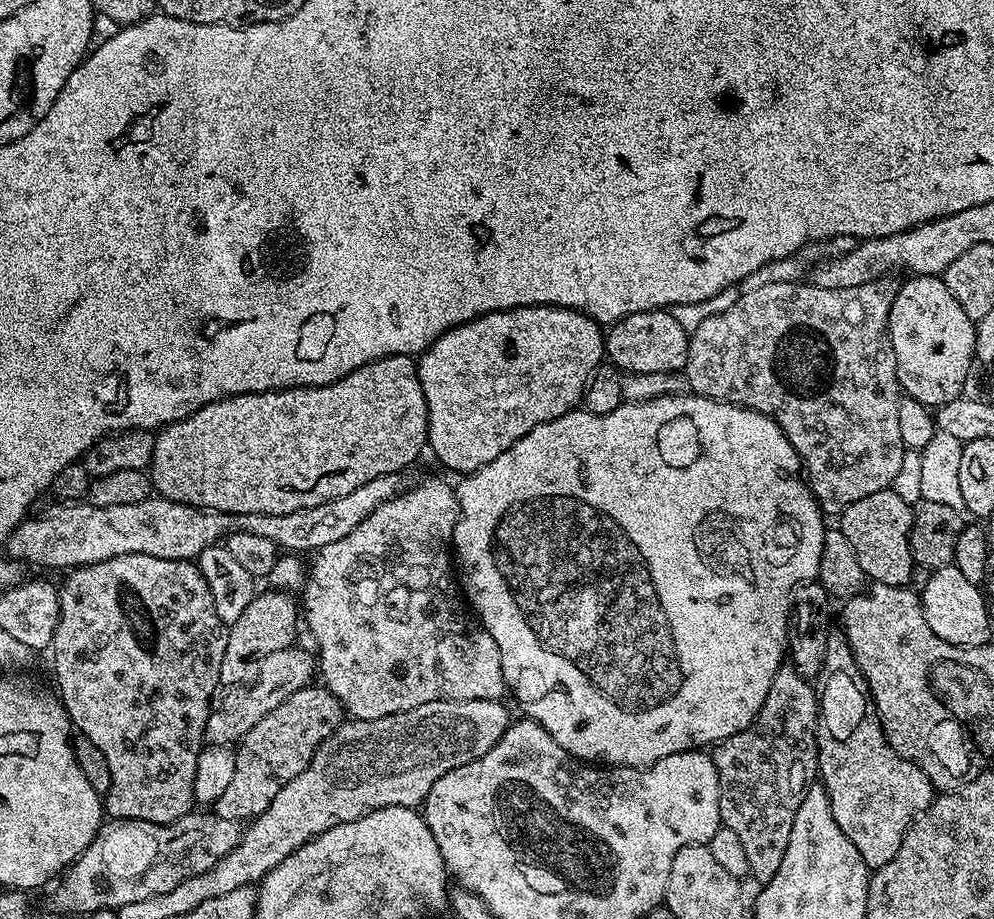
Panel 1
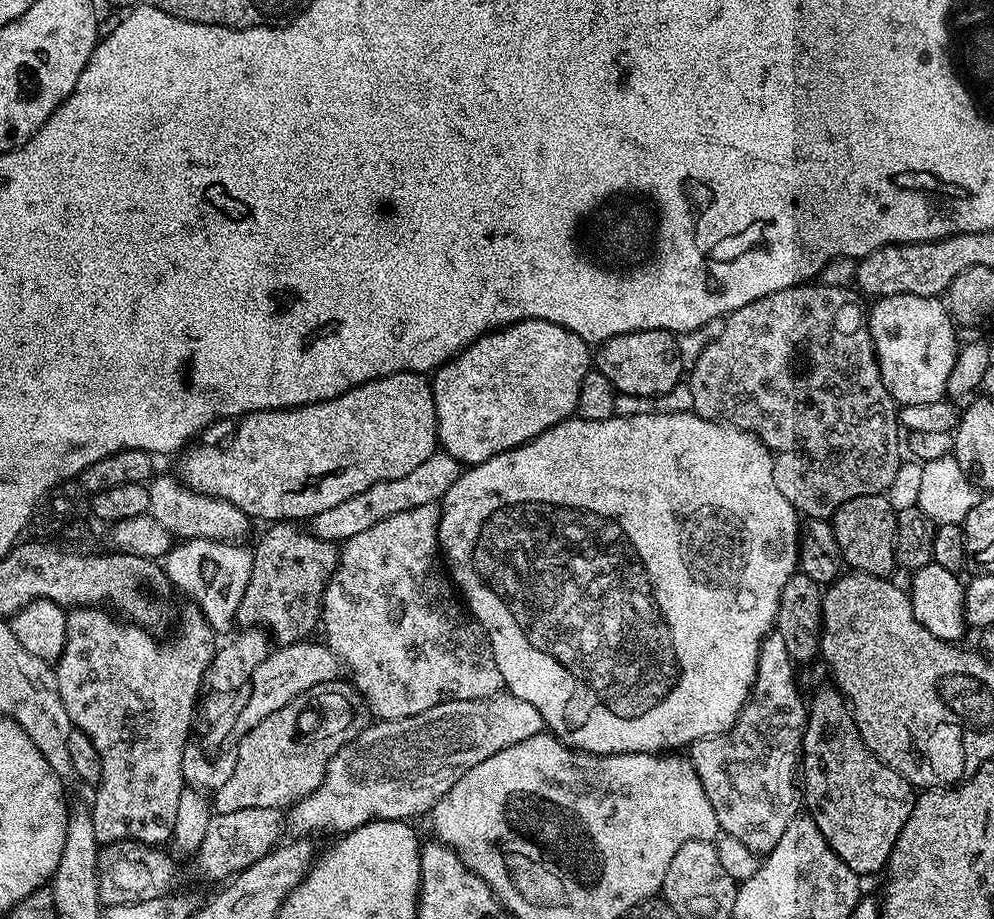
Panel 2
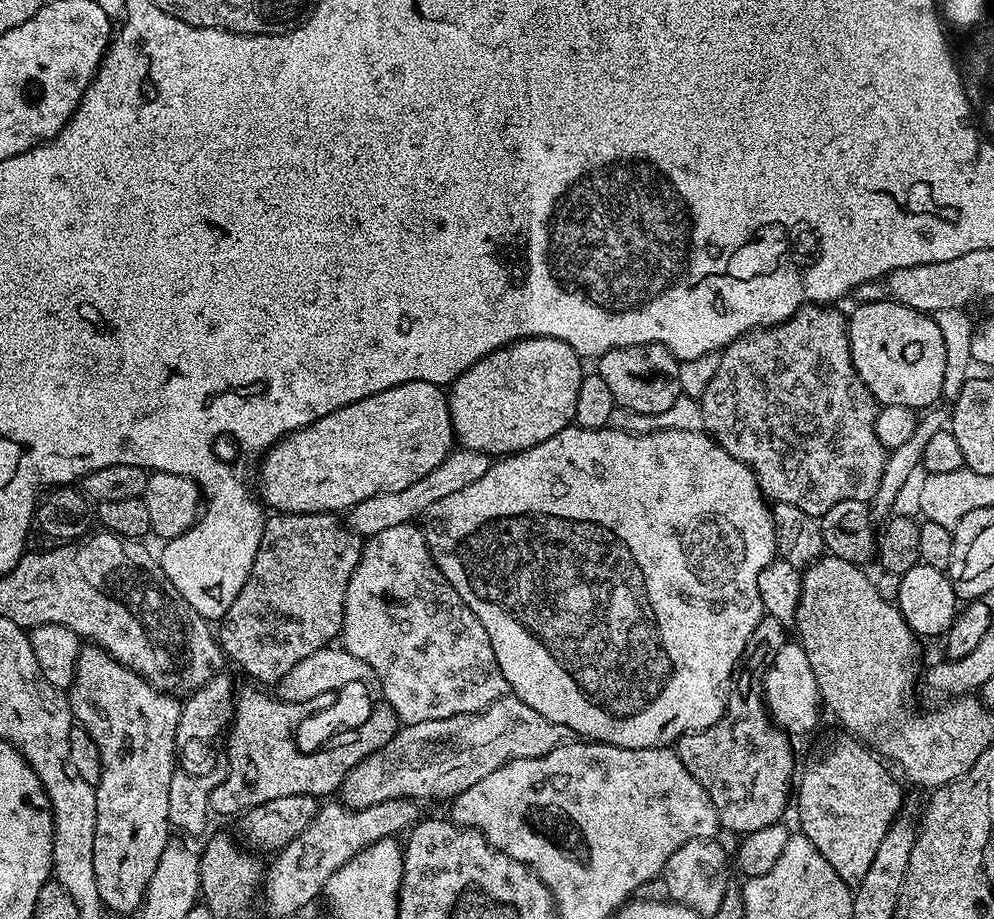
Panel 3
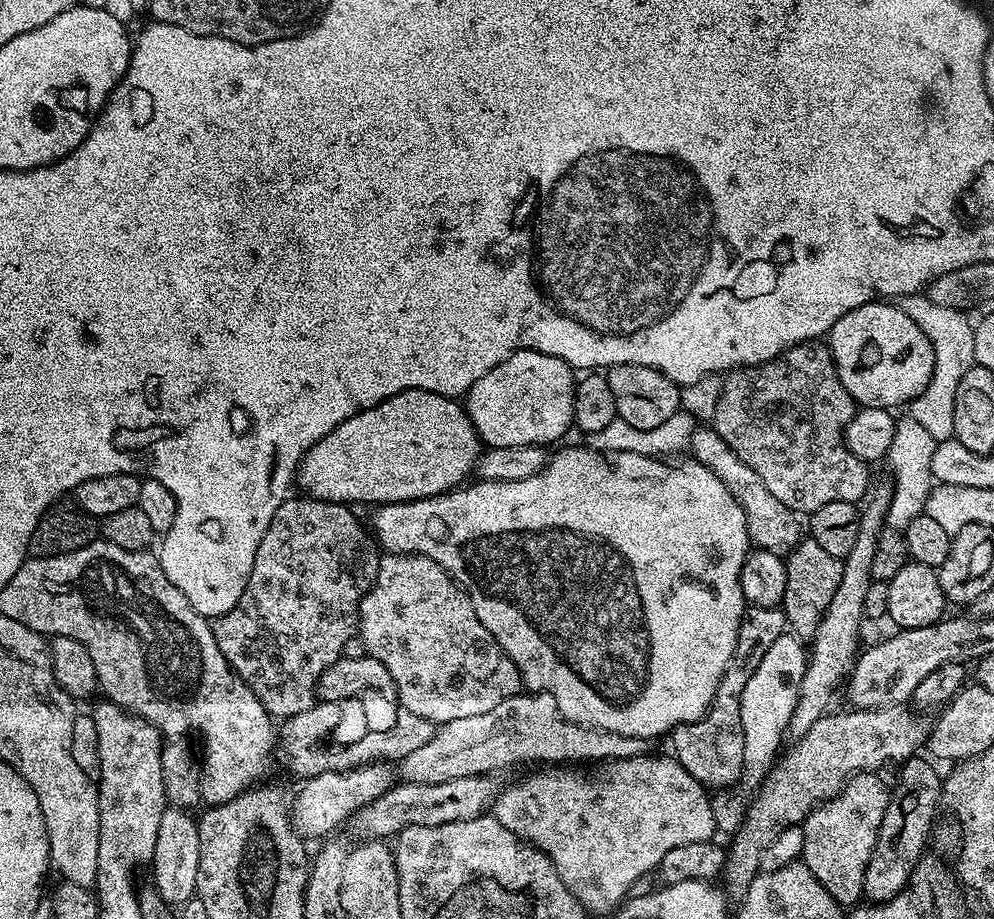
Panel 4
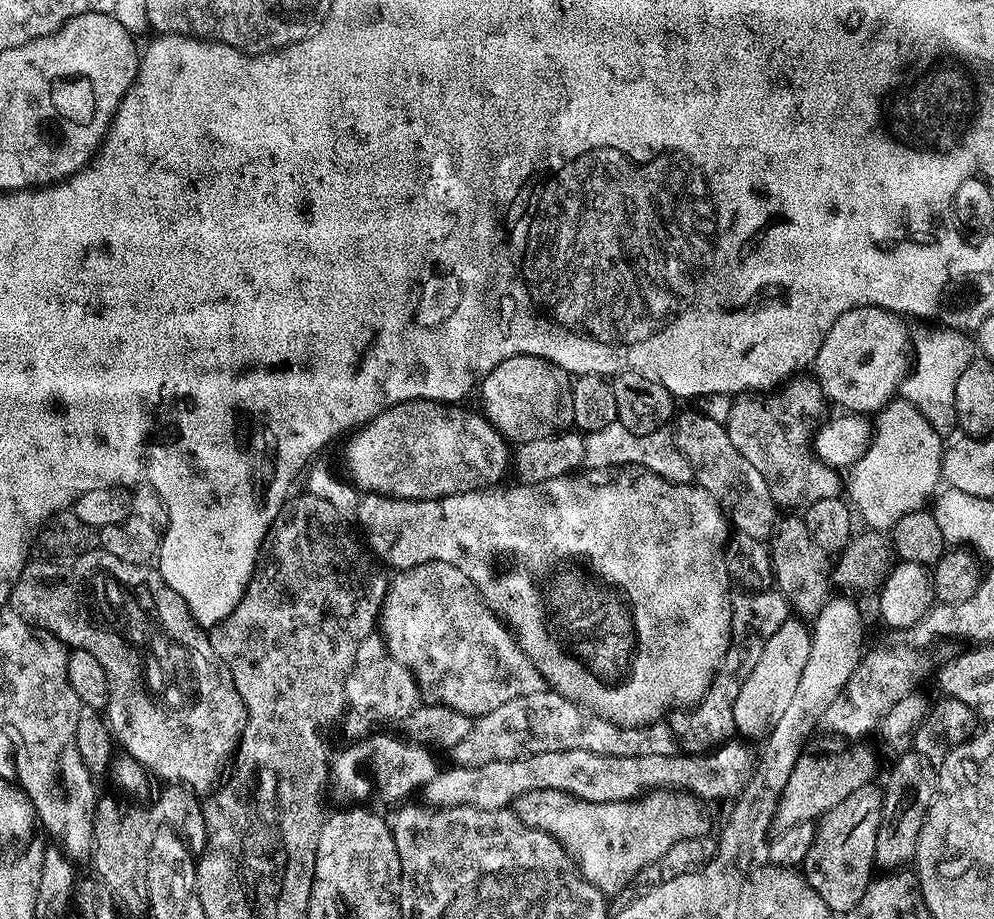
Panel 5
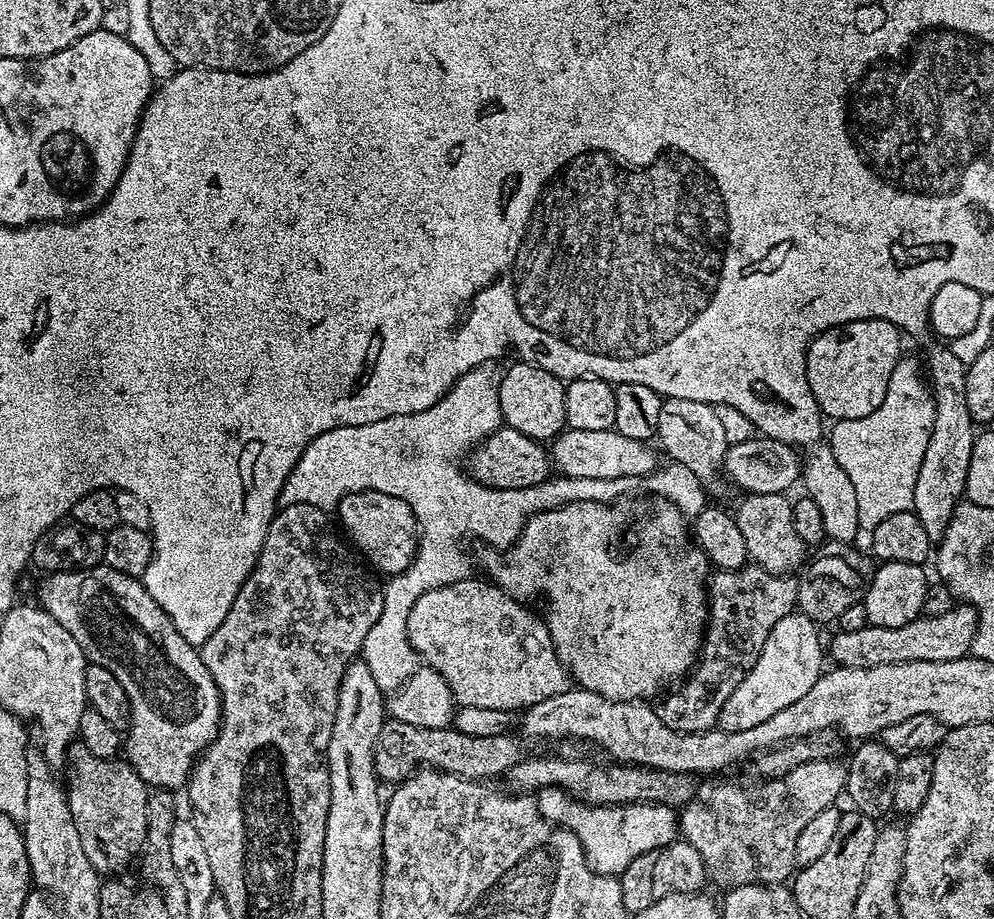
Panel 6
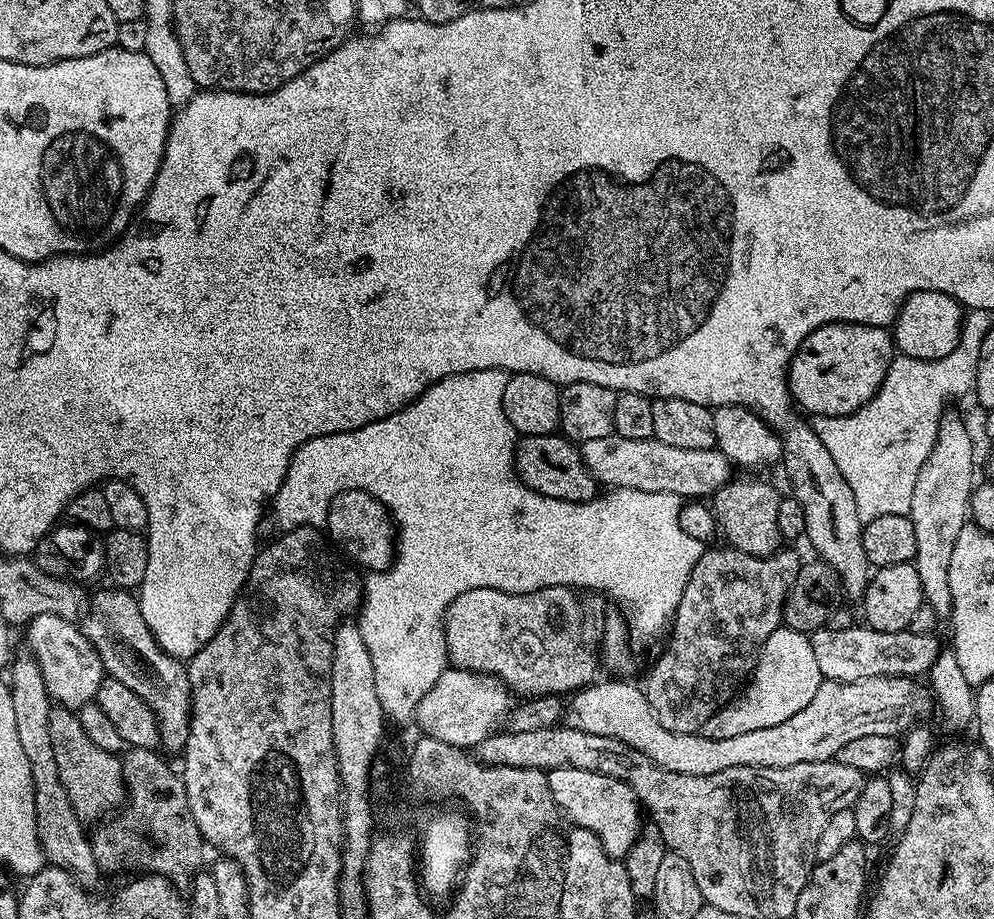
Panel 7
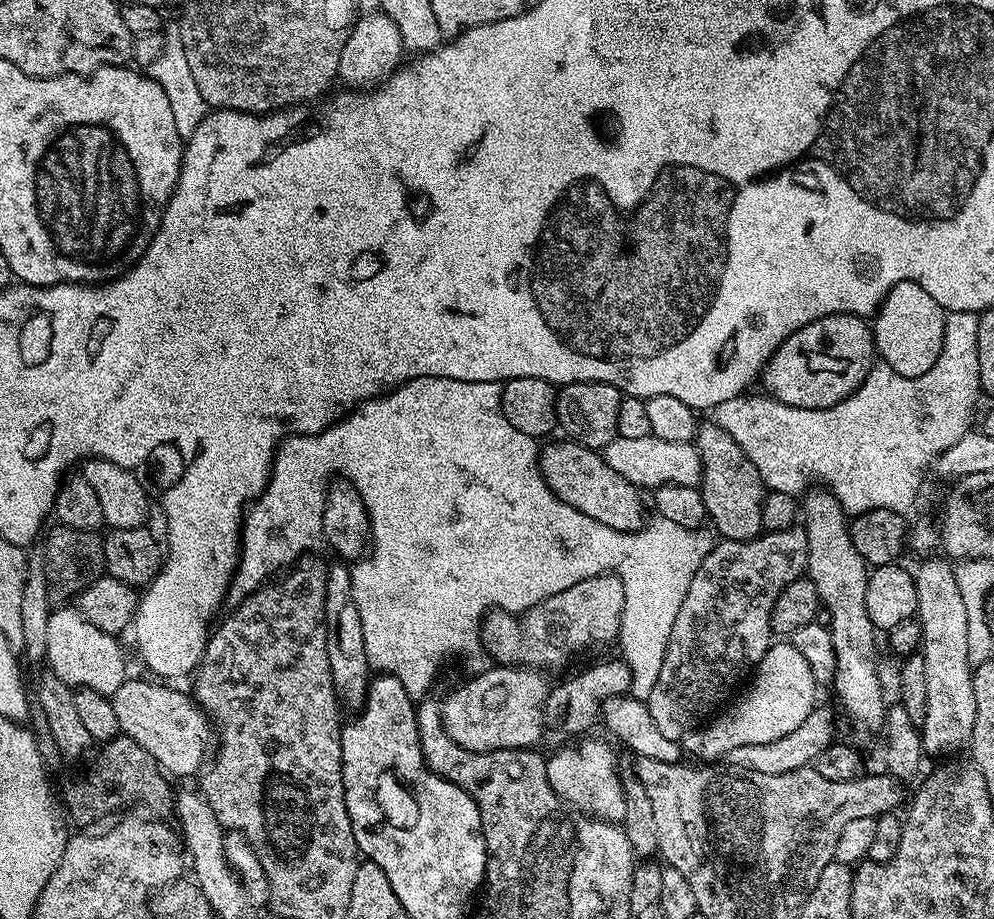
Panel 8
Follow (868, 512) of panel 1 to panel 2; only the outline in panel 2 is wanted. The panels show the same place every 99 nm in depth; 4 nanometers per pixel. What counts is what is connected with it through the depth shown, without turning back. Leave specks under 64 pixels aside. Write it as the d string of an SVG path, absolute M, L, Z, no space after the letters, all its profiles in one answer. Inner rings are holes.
M887 495L850 498L830 518L834 538L845 565L849 569L865 572L871 576L891 577L896 563L896 509Z

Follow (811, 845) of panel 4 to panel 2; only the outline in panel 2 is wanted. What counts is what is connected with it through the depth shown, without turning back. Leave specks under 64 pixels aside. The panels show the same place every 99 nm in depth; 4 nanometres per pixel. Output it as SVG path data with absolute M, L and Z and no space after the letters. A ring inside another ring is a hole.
M827 687L818 689L816 697L810 700L802 753L802 800L808 803L807 815L812 817L818 830L822 830L822 838L826 838L834 854L838 854L838 858L842 858L842 862L846 862L857 876L867 878L875 872L885 871L898 842L898 834L902 834L902 826L906 826L906 818L910 818L912 813L914 785L883 764L864 745L848 701L839 688Z

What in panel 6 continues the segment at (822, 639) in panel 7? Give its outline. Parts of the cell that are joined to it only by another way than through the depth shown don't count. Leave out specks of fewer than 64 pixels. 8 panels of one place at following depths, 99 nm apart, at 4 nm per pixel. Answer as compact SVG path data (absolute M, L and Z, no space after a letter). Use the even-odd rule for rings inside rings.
M954 606L946 614L925 616L897 628L867 627L849 633L837 631L830 646L830 656L842 668L869 668L898 662L946 662L969 655L972 636L976 633L976 609Z

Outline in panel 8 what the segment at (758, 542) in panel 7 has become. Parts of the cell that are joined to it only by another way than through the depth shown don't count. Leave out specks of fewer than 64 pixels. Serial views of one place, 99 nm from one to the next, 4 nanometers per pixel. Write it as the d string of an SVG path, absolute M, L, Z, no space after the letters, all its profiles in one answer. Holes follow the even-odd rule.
M715 422L697 427L694 443L704 463L704 479L698 487L708 511L707 519L725 540L754 540L762 532L762 502L766 495L764 480L754 470L754 462L742 454L742 446Z

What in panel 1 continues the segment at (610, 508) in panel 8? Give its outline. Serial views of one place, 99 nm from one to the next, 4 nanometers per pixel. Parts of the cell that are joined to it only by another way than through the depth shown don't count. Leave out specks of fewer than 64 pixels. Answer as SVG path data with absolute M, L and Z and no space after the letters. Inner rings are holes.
M383 356L381 360L370 362L326 386L277 388L271 392L225 396L223 400L210 402L194 414L175 420L173 424L167 424L155 433L156 441L150 469L152 487L163 499L173 500L176 504L188 504L191 508L228 512L232 516L242 514L273 516L274 514L294 514L294 510L306 510L310 506L322 506L322 502L342 498L342 494L350 494L358 490L358 486L366 486L370 478L411 469L411 464L419 458L420 451L425 451L428 442L428 407L426 398L422 394L422 382L416 373L416 366L417 361L411 356Z

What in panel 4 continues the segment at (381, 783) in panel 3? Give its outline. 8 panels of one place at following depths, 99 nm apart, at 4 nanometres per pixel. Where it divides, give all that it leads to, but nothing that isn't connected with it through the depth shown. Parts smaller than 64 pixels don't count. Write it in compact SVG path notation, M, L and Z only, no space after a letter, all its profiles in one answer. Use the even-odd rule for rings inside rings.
M521 694L506 698L506 702L498 702L498 706L486 710L486 714L454 718L454 722L439 725L425 744L420 744L418 750L411 751L399 761L398 776L409 784L450 782L450 778L496 774L499 768L512 768L531 760L545 760L548 766L564 766L569 763L567 760L607 762L642 756L649 748L649 741L642 738L610 734L610 730L598 730L565 720L554 698L546 694Z

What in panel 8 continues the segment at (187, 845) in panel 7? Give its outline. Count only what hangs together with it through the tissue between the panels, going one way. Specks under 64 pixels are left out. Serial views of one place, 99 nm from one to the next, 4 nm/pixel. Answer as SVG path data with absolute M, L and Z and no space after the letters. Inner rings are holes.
M121 734L105 741L99 748L92 771L70 781L64 788L64 804L77 829L91 829L94 822L136 801L139 796L146 802L144 814L147 819L161 819L162 814L173 813L174 796L165 780L167 777L154 757L138 742Z

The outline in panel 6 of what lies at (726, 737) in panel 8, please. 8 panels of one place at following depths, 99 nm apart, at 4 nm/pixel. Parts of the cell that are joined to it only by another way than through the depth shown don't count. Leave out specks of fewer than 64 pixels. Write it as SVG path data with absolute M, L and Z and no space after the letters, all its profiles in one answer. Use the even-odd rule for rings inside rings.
M797 610L786 614L774 625L774 630L770 630L770 638L766 638L766 646L762 646L762 654L758 654L758 662L754 662L754 670L738 682L738 690L726 698L726 702L720 711L718 727L727 732L737 732L738 730L750 730L753 726L758 726L758 722L766 722L766 718L774 718L778 710L786 710L786 706L798 702L802 694L810 691L810 686L818 682L818 678L825 671L824 656L826 660L826 650L820 646L820 632L816 621L811 620L809 616Z

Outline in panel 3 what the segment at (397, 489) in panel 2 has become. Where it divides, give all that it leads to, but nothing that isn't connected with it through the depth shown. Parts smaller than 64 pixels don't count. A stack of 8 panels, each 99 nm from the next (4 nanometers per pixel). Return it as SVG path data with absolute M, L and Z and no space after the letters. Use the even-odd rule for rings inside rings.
M459 446L453 447L440 466L434 466L426 478L418 478L418 482L413 482L411 486L406 486L406 490L394 490L386 494L374 494L374 498L362 498L353 508L349 508L346 513L346 523L357 536L367 538L382 534L382 530L391 530L394 526L402 526L419 521L434 502L442 502L449 494L454 494L457 490L462 490L466 486L474 486L486 470L494 463L493 457L487 456L485 452L470 450Z

